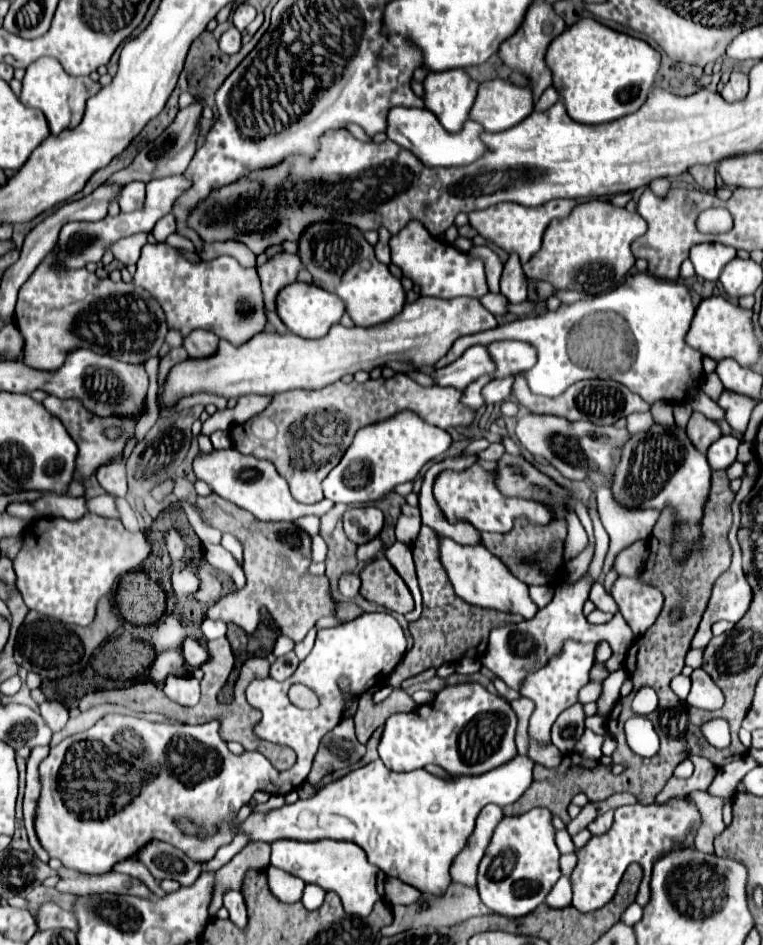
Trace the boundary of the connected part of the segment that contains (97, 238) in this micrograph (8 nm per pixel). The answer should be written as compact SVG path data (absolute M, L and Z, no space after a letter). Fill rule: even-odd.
M168 176L164 180L156 178L146 184L146 200L140 210L120 212L118 216L106 216L100 222L68 222L63 226L59 238L59 249L54 256L54 264L60 270L80 270L88 264L98 264L106 252L112 250L112 244L120 238L134 236L136 232L152 232L154 224L168 212L172 212L180 194L184 194L192 186L192 180L182 176Z

